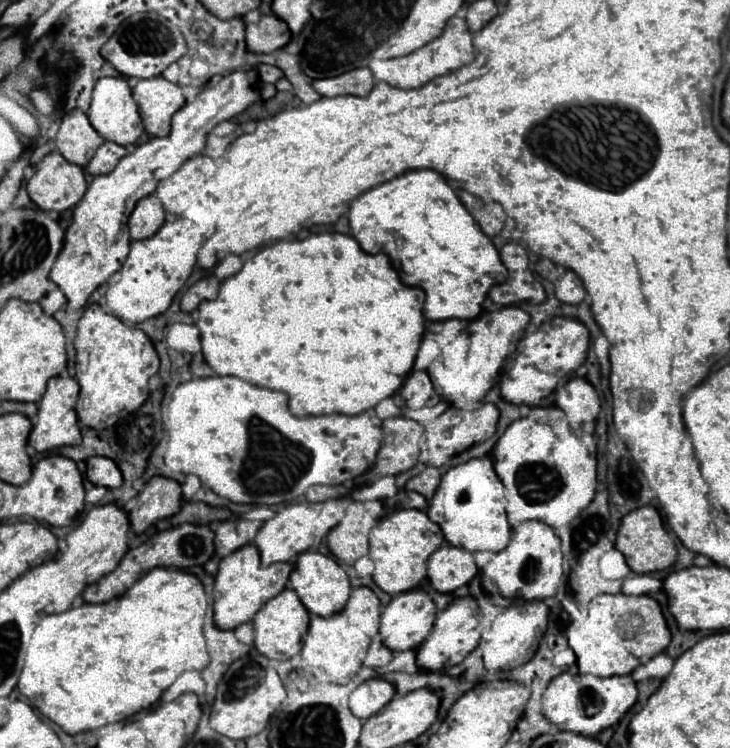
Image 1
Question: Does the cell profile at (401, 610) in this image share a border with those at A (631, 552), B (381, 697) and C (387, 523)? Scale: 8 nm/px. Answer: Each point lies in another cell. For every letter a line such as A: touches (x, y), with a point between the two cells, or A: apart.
A: apart
B: apart
C: touches (405, 591)

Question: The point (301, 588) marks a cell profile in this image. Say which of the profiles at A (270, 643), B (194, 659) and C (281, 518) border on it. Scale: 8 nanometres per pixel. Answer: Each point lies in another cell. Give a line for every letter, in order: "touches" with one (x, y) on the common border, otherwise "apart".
A: touches (300, 600)
B: apart
C: touches (305, 551)

